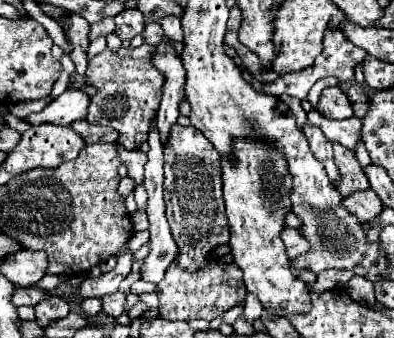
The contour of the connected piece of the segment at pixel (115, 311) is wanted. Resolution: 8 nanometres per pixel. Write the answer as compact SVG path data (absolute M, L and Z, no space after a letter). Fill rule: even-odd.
M116 292L106 295L102 299L102 313L112 315L114 318L120 317L125 310L126 295Z

